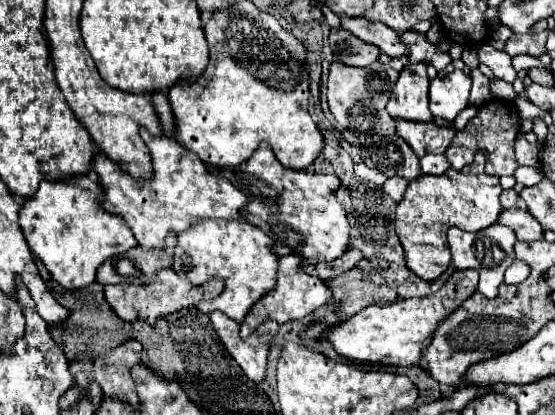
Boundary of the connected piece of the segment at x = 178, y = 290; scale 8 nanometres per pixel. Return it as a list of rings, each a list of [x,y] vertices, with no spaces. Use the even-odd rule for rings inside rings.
[[[170,268],[160,270],[158,272],[158,280],[154,284],[148,284],[148,286],[122,286],[122,284],[104,286],[106,300],[110,302],[110,306],[114,308],[114,312],[122,320],[132,322],[141,318],[148,324],[152,324],[152,326],[164,314],[172,314],[172,312],[178,312],[182,308],[194,308],[202,300],[216,298],[220,294],[220,290],[222,290],[222,282],[208,282],[204,286],[192,286],[188,280],[178,280],[176,272],[170,270]]]

